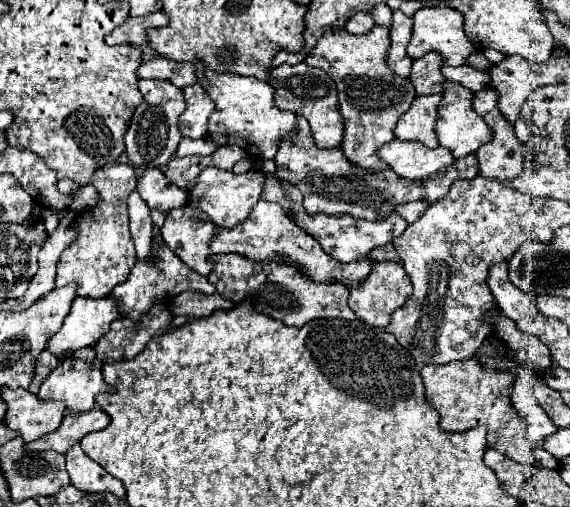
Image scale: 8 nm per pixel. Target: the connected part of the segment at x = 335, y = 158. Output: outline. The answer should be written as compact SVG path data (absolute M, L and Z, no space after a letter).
M296 115L296 119L298 119L298 131L282 139L274 163L276 163L276 177L294 185L302 193L304 197L302 205L308 215L348 213L354 219L376 221L376 219L384 219L388 213L394 213L394 207L400 203L420 201L420 199L434 203L448 193L450 185L456 179L474 179L478 175L478 159L474 153L456 159L448 169L444 169L438 175L432 175L428 183L426 179L420 181L402 179L390 169L380 171L380 177L374 171L364 171L362 175L362 169L352 167L352 163L344 159L340 149L318 149L310 135L308 121L302 115L300 117Z

